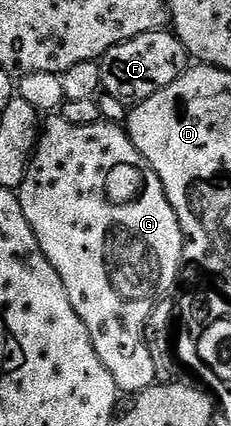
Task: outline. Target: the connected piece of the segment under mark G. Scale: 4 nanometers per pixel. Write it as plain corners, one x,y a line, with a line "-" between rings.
53,114
44,121
40,129
40,139
29,161
29,168
26,170
26,177
17,192
17,201
23,206
23,214
51,266
59,274
63,286
67,290
67,298
71,298
71,306
75,306
75,314
83,318
83,326
87,326
87,334
91,334
91,342
95,346
95,354
99,354
99,362
111,370
111,378
115,378
118,389
122,393
133,392
140,394
147,389
154,387
157,379
155,364
152,361
148,346
145,345
145,324
151,318
153,308
158,301
166,294
172,293
173,283
178,283
181,275
181,255
185,245
185,236
179,226
179,218
163,190
163,182
159,182
159,174
143,158
141,151
131,142
128,131
124,127
113,122
102,122
91,126
75,126
64,120
60,114

